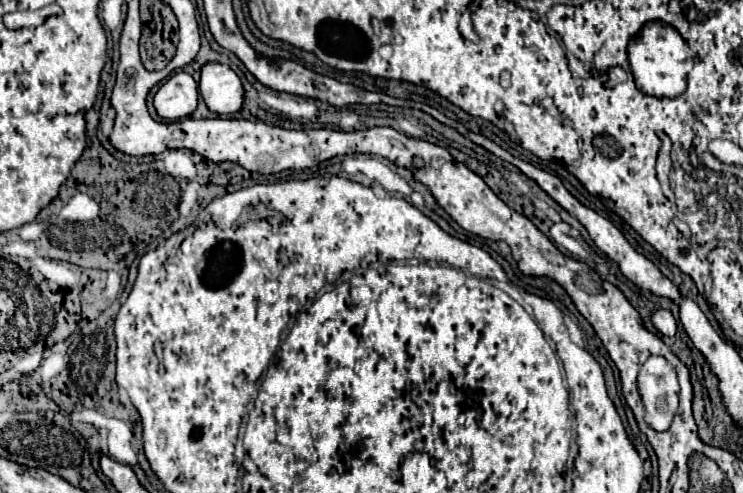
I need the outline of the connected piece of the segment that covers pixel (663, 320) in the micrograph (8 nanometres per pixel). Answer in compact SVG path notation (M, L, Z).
M656 310L652 316L652 322L658 328L658 332L662 332L664 336L676 334L676 318L670 310Z

